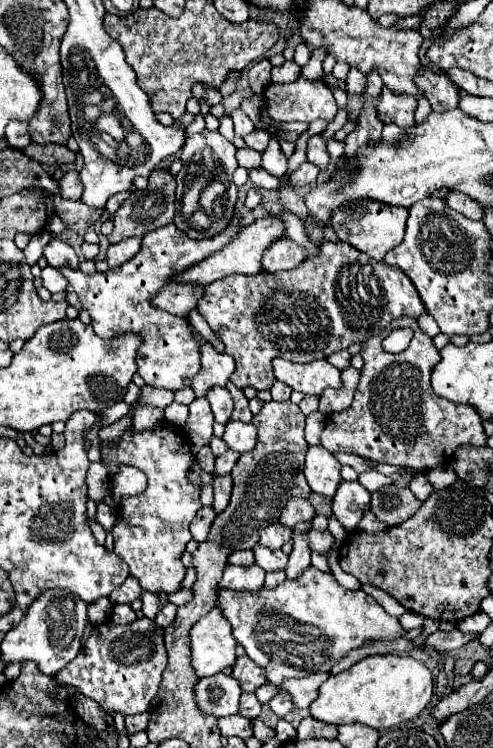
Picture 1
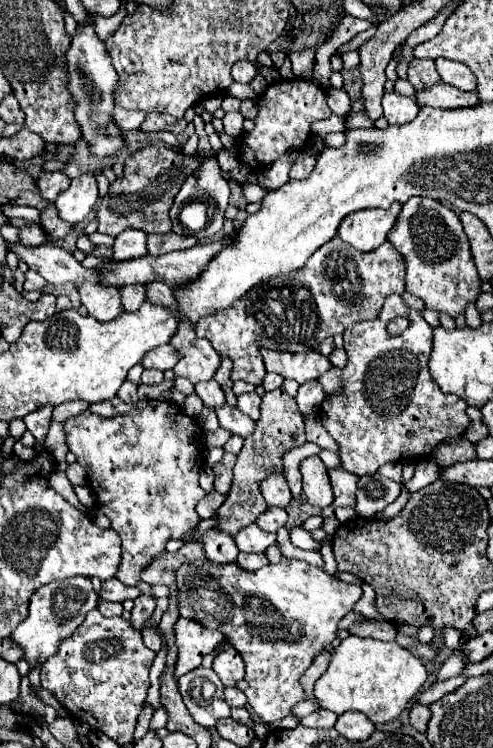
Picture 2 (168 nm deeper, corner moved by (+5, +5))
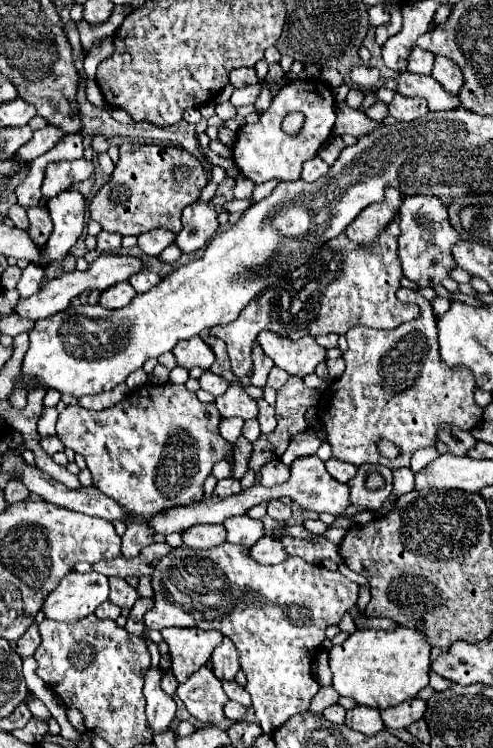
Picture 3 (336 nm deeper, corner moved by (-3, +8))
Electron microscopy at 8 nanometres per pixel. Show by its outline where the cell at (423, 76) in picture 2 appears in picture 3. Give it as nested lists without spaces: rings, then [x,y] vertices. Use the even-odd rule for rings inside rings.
[[[414,45],[410,55],[408,55],[408,71],[418,73],[418,75],[430,75],[432,61],[434,61],[432,53],[428,53],[428,51],[420,49],[418,45]]]

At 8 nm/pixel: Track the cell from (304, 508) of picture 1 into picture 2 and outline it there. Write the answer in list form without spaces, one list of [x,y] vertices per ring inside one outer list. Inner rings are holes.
[[[268,476],[264,480],[264,484],[260,486],[260,490],[264,492],[264,500],[268,502],[268,506],[278,506],[278,508],[286,508],[292,500],[288,482],[284,476]]]

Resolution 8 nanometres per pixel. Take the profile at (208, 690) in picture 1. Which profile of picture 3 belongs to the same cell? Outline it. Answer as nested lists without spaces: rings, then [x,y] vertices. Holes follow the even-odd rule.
[[[208,667],[196,671],[184,683],[180,683],[176,695],[182,699],[186,709],[204,725],[218,725],[224,719],[222,709],[228,697],[222,689],[222,683]]]

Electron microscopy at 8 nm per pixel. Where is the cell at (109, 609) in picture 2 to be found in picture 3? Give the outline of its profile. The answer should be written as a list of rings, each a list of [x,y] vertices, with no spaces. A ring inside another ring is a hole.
[[[104,601],[104,603],[94,611],[94,615],[100,617],[100,619],[118,619],[120,607],[118,607],[118,605],[112,605],[112,601]]]

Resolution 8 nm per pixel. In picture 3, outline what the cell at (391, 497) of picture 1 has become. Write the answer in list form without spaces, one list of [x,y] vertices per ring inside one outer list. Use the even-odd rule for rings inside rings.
[[[360,465],[356,477],[348,481],[350,501],[368,511],[378,511],[392,493],[392,471],[384,465]]]

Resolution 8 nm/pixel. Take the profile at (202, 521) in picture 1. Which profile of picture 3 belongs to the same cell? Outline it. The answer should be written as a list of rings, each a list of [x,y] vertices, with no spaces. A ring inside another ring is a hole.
[[[228,477],[228,479],[218,481],[218,485],[214,489],[214,497],[230,497],[230,495],[236,495],[240,491],[242,491],[240,481],[234,479],[234,477]]]

